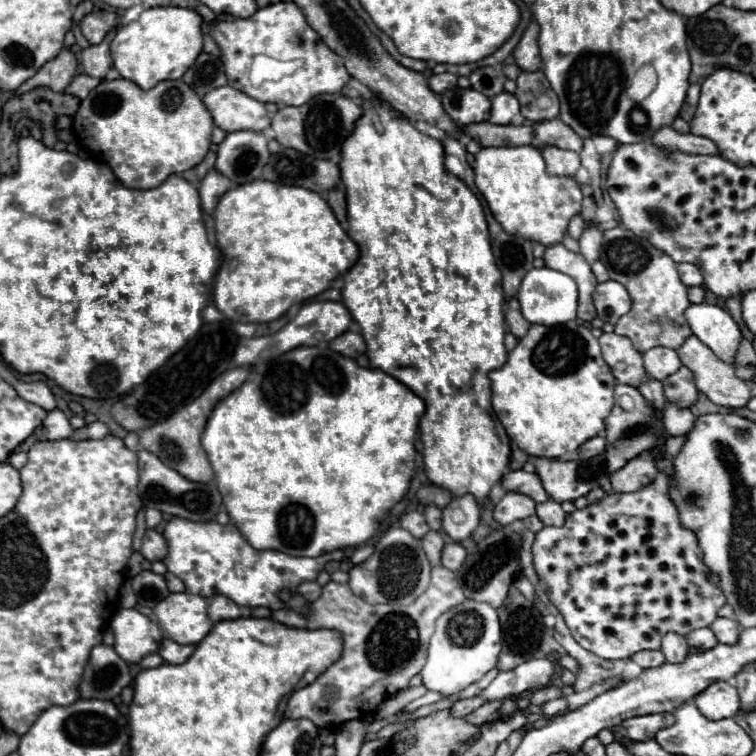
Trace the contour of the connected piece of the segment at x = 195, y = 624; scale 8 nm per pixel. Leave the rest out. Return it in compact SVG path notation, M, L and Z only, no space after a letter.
M171 593L153 609L153 617L167 639L181 645L197 645L211 631L207 599L189 593Z

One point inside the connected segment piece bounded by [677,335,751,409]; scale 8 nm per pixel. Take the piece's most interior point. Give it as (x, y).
(715, 378)

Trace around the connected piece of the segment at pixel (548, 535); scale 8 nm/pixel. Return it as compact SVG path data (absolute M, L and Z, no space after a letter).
M653 485L643 487L633 493L611 493L605 495L597 505L589 505L585 509L577 509L571 515L567 515L563 527L543 527L533 543L533 563L535 571L541 577L541 581L547 587L547 595L551 603L561 611L567 627L571 629L573 639L587 651L593 651L595 655L601 655L603 659L629 659L633 653L643 649L659 649L661 647L661 635L665 631L677 631L679 635L687 635L693 629L709 627L713 619L717 617L717 611L725 605L725 597L721 595L721 589L713 583L713 577L709 575L707 567L701 563L699 551L697 551L697 539L691 531L685 531L677 519L677 509L669 501L667 493L659 493Z

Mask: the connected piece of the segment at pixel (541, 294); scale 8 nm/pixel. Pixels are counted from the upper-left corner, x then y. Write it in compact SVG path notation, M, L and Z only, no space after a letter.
M549 267L531 269L521 281L517 299L521 305L521 313L529 323L541 323L545 327L551 327L557 323L567 323L577 319L577 305L579 305L577 283L561 271L555 271Z

